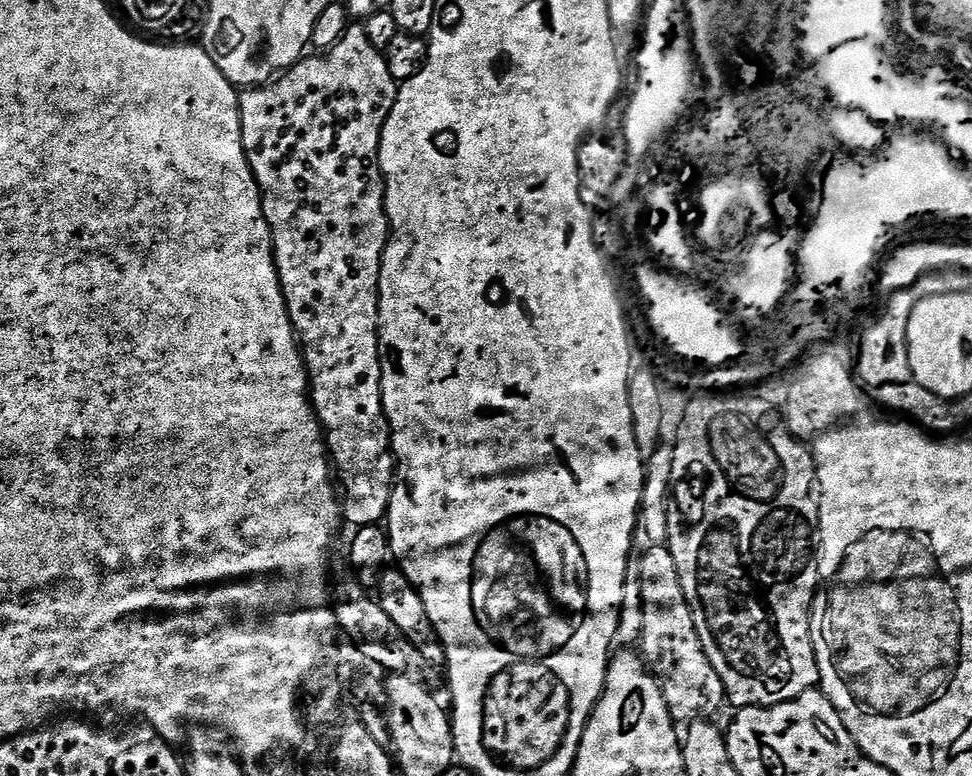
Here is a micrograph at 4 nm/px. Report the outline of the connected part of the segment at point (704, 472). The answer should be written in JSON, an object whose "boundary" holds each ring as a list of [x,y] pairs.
{"boundary":[[[760,400],[701,401],[691,404],[686,417],[687,421],[679,434],[675,457],[678,490],[670,496],[666,547],[674,558],[674,566],[678,566],[678,578],[682,582],[684,597],[694,618],[702,650],[706,658],[710,658],[710,666],[714,666],[718,678],[722,678],[727,703],[733,704],[733,709],[769,708],[775,704],[790,702],[803,692],[813,691],[820,683],[820,671],[816,665],[810,630],[812,599],[816,597],[816,589],[820,583],[820,570],[813,566],[814,541],[817,539],[820,526],[820,506],[814,495],[816,461],[813,453],[809,449],[807,452],[804,449],[807,447],[795,436],[784,436],[784,428],[780,428],[776,416],[772,416],[772,412],[768,412],[768,408],[760,404]]]}

